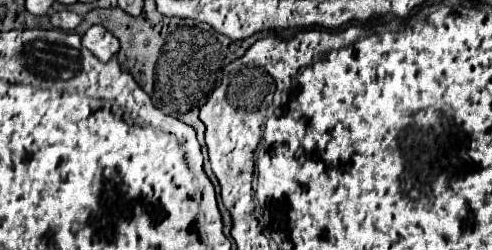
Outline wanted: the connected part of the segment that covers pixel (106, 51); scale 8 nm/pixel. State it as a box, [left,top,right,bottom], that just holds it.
[82,25,120,63]

